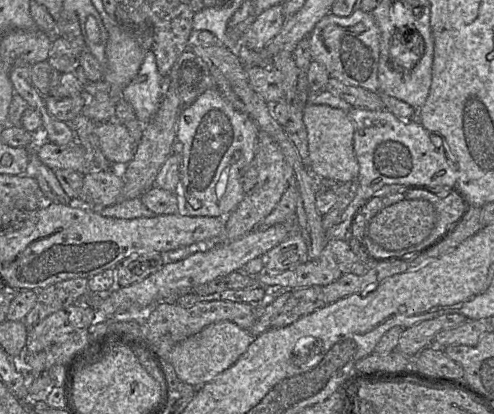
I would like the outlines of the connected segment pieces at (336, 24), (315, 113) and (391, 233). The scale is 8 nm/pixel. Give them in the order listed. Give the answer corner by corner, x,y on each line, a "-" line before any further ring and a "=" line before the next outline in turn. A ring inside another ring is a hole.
355,9
347,17
328,13
317,23
309,37
312,59
324,65
329,77
378,94
385,105
385,109
399,119
417,119
416,109
381,92
379,89
380,31
371,13
364,12
361,9
=
308,103
303,111
303,123
307,130
308,168
317,179
330,179
339,183
356,180
359,163
354,152
354,124
347,111
328,105
=
403,199
383,207
370,221
368,236
387,250
405,250
421,243
433,230
437,220
435,207
423,199

